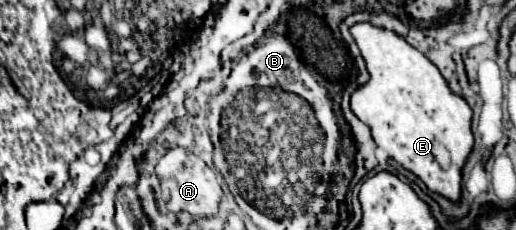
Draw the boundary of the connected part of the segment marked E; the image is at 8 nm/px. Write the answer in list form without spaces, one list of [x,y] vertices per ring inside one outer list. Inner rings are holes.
[[[367,22],[355,24],[351,34],[371,74],[369,82],[351,94],[353,114],[371,126],[373,140],[389,158],[419,176],[431,192],[437,192],[451,202],[459,202],[461,170],[475,146],[471,106],[465,98],[453,94],[439,68],[427,56],[407,44],[401,36]],[[415,98],[423,104],[423,112],[417,112]]]

